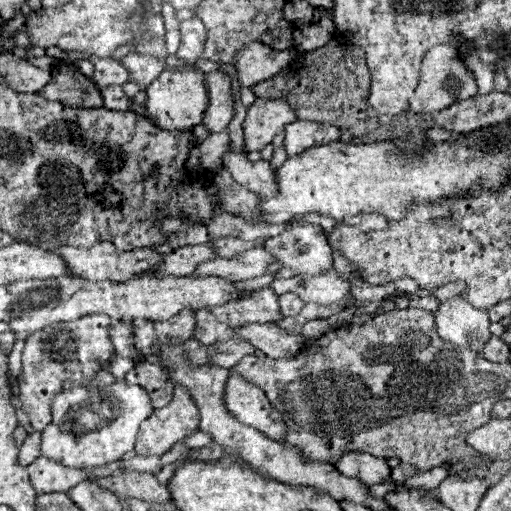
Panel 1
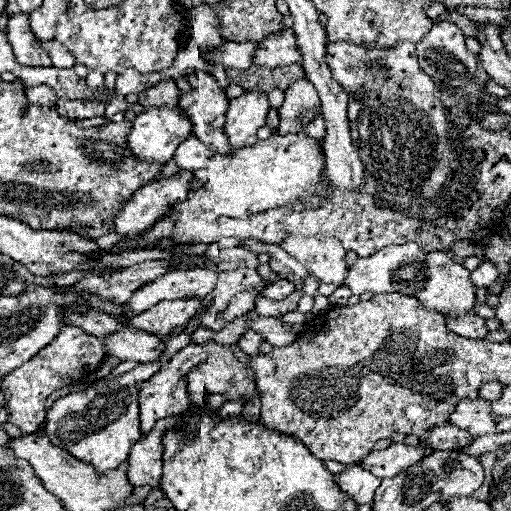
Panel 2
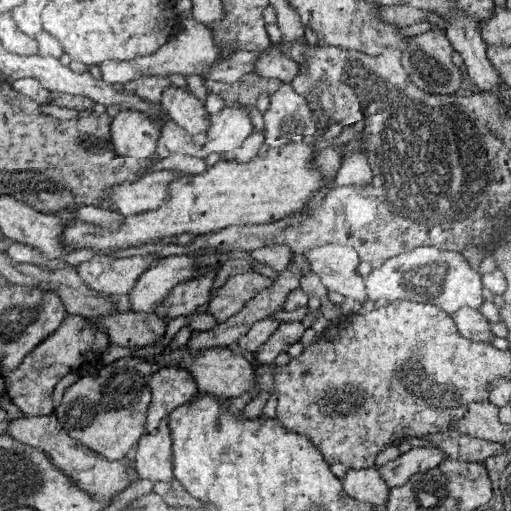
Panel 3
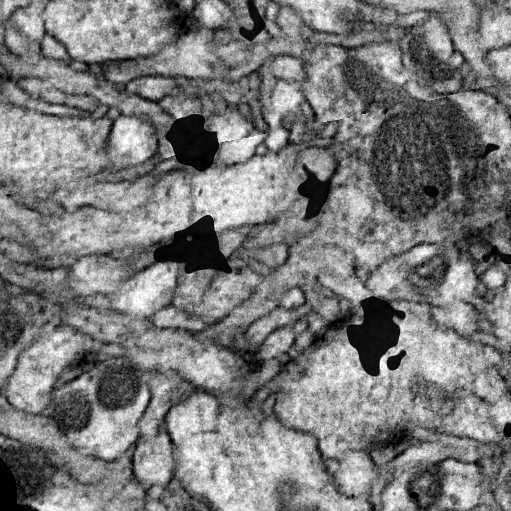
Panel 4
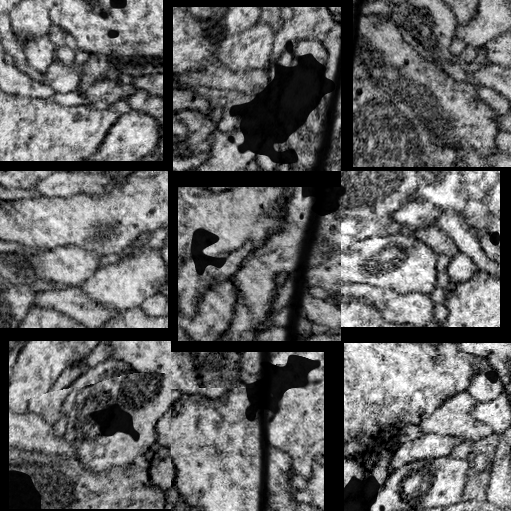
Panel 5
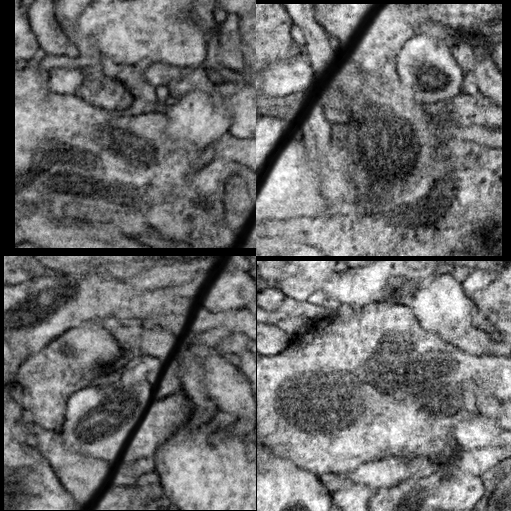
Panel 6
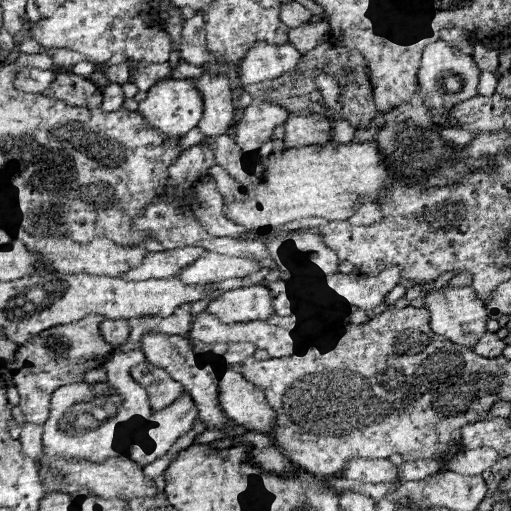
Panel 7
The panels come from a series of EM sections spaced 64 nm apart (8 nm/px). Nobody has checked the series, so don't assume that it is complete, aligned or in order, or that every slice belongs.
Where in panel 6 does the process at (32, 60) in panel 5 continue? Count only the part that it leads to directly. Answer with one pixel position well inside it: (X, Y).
(50, 37)

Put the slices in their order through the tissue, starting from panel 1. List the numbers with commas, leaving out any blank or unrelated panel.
1, 7, 6, 2, 3, 4, 5

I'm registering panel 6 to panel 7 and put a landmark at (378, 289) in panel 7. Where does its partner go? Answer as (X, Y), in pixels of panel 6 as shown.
(367, 287)

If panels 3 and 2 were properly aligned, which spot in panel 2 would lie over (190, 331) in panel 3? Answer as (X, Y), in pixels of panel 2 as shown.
(178, 344)

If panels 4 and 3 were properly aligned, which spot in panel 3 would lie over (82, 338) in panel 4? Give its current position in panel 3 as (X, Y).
(84, 338)

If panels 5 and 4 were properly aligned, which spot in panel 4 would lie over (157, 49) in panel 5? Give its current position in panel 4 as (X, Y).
(141, 51)

